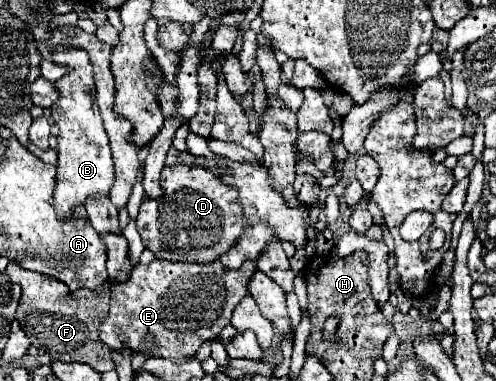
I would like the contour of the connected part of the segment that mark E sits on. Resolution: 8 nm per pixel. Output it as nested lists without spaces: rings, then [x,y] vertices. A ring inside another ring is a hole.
[[[154,260],[148,266],[138,264],[126,282],[112,286],[110,310],[100,324],[100,340],[114,350],[128,346],[132,352],[148,352],[168,360],[190,360],[200,344],[218,338],[220,330],[230,324],[234,308],[248,294],[248,282],[254,272],[256,264],[252,260],[246,260],[238,270],[226,268],[220,260],[210,264],[180,264],[166,260]]]

